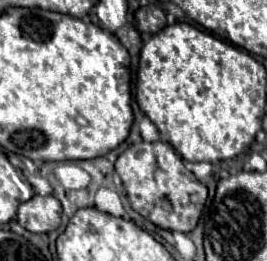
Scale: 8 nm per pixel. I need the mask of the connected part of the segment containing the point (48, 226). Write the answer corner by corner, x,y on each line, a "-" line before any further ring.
34,195
18,209
18,223
32,233
50,233
60,227
62,205
54,195

